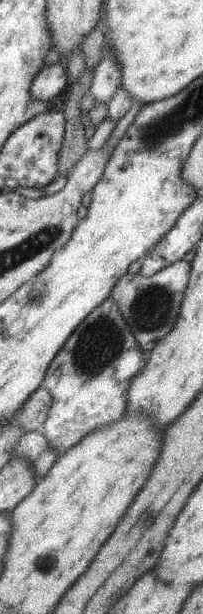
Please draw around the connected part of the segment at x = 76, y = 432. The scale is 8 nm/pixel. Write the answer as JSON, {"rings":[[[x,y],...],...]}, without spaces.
{"rings":[[[111,297],[97,305],[76,326],[48,364],[42,383],[52,402],[41,432],[58,457],[94,429],[122,419],[126,409],[126,388],[131,378],[144,368],[146,360],[146,353],[139,349]]]}

